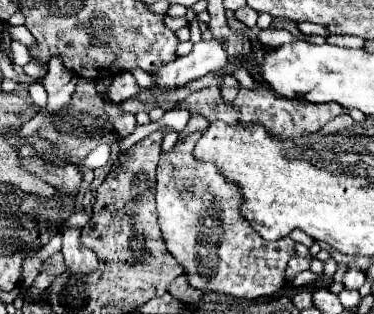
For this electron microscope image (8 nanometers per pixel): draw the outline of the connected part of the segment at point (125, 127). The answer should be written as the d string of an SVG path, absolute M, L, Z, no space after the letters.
M105 100L105 106L109 106L109 118L115 124L115 130L117 130L119 136L129 136L129 134L135 132L137 120L135 120L133 114L117 114L119 104L111 104L107 100Z

